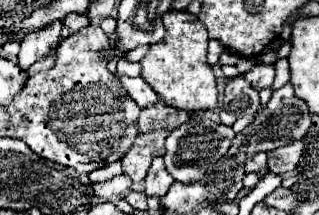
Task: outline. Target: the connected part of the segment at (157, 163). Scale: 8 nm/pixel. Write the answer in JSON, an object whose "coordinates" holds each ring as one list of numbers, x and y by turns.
{"coordinates":[[156,156,154,160,152,160,152,166,150,166,150,170,148,170,148,174,146,174,146,180,144,180,144,186,146,186,146,194,148,196,158,196,158,198,162,198,166,192,168,192,168,188,172,186,172,176,166,172,166,168,164,168,164,160,160,158,160,156]]}

